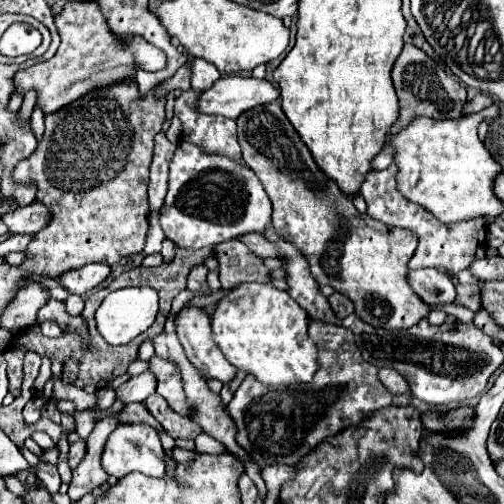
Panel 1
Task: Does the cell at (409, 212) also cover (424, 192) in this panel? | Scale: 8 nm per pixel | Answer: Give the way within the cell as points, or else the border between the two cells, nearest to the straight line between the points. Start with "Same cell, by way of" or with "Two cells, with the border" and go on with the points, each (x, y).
Two cells, with the border (393, 165), (396, 166), (395, 179), (398, 190), (409, 201), (425, 207), (439, 221), (446, 224), (472, 219)

